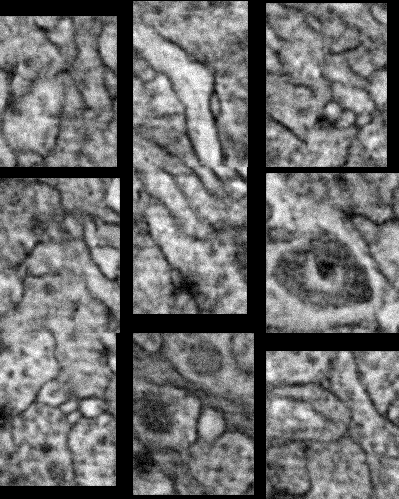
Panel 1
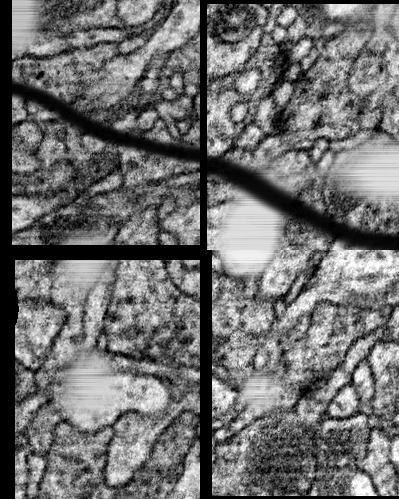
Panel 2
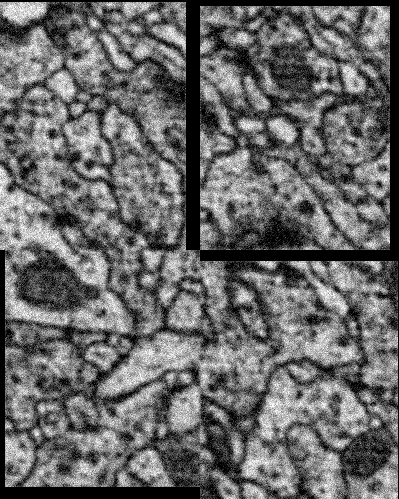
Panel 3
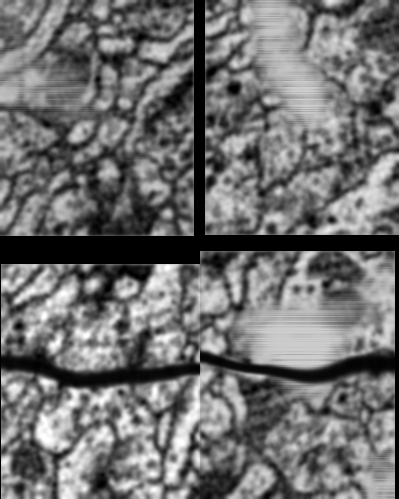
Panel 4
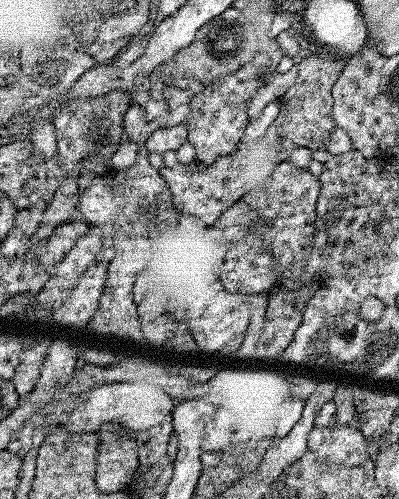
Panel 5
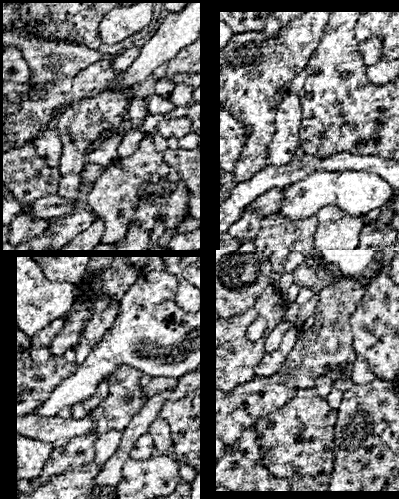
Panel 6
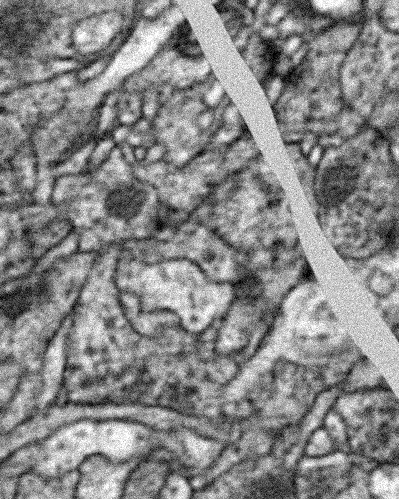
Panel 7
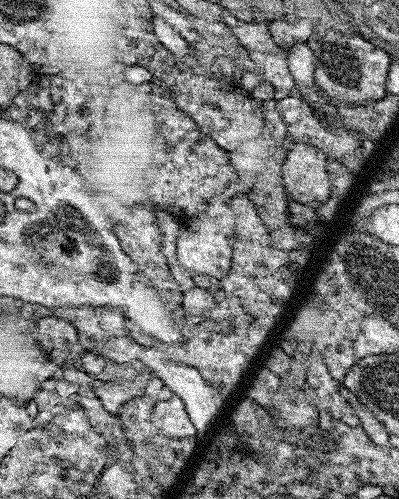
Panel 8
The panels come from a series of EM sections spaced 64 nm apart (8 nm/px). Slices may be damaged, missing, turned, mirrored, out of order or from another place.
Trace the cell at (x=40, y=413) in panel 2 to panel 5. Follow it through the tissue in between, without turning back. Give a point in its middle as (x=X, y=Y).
(x=56, y=411)

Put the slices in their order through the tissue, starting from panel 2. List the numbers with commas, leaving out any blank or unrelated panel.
2, 7, 6, 5, 1, 8, 4, 3

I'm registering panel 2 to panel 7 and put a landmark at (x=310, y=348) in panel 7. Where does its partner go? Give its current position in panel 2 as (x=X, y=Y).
(x=355, y=288)

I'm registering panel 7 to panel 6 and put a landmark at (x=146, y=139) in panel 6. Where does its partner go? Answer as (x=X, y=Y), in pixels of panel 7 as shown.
(x=114, y=150)

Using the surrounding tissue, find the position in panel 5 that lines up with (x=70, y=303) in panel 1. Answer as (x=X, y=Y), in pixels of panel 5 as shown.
(x=327, y=494)

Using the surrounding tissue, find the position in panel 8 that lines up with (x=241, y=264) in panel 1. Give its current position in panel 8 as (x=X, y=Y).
(x=351, y=263)

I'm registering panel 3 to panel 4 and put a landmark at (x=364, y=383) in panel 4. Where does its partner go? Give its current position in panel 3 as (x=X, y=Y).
(x=34, y=401)

